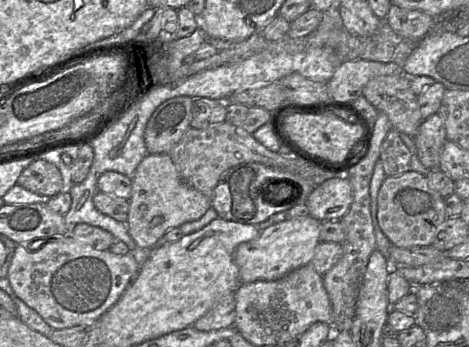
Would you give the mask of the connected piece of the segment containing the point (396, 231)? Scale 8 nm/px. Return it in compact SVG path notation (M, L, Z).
M411 170L384 179L377 198L377 220L393 245L404 248L431 246L447 218L444 197L430 187L425 175Z

